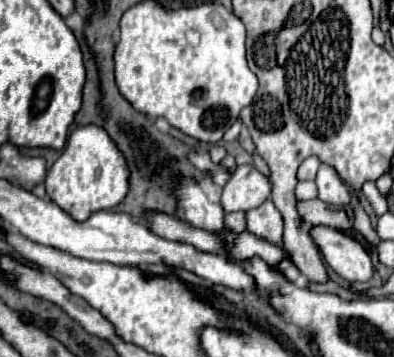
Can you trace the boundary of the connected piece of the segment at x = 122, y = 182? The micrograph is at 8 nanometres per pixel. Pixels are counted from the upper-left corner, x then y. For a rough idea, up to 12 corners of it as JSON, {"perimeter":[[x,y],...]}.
{"perimeter":[[99,126],[73,130],[45,178],[75,220],[127,194],[123,154]]}

